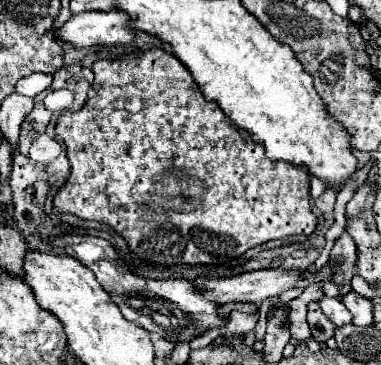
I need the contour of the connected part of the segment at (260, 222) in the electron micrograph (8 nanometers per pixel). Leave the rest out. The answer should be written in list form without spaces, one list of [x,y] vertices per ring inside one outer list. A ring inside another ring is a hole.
[[[152,48],[146,52],[135,51],[136,54],[122,56],[117,59],[101,59],[94,62],[92,72],[94,72],[94,98],[88,98],[82,110],[78,112],[66,112],[64,116],[58,118],[56,124],[56,134],[64,140],[66,144],[66,154],[70,160],[70,176],[66,184],[58,190],[54,196],[54,212],[64,214],[70,212],[78,216],[80,220],[96,220],[102,222],[110,228],[114,228],[128,244],[130,252],[134,256],[140,256],[140,260],[150,262],[150,264],[162,264],[162,266],[176,266],[176,264],[188,264],[188,266],[198,266],[198,264],[220,264],[232,258],[240,258],[244,252],[248,252],[254,246],[260,246],[268,240],[274,238],[286,238],[286,236],[310,236],[316,228],[316,216],[310,210],[310,176],[306,174],[306,166],[294,166],[284,160],[270,160],[264,154],[264,148],[252,140],[252,136],[238,126],[234,126],[226,114],[222,114],[222,108],[216,102],[210,102],[202,96],[198,90],[198,84],[194,82],[192,74],[186,70],[186,66],[174,56],[164,52],[162,48]],[[178,250],[186,250],[186,256],[190,254],[190,262],[180,262]]]

